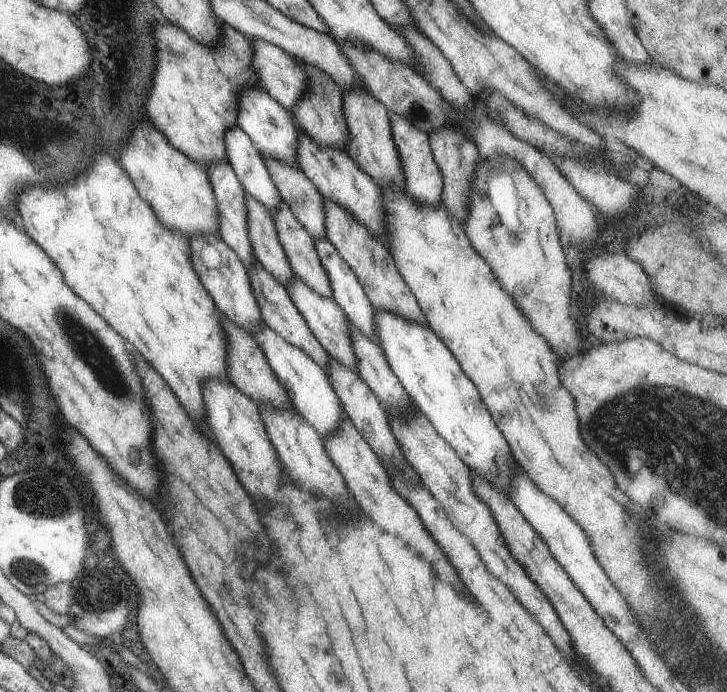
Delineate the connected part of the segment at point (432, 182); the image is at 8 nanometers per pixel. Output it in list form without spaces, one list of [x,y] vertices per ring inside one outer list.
[[[391,113],[388,119],[390,120],[390,131],[404,176],[404,191],[415,202],[429,206],[436,205],[442,191],[442,174],[437,163],[433,160],[428,143],[428,134],[415,128],[408,118],[400,114]]]

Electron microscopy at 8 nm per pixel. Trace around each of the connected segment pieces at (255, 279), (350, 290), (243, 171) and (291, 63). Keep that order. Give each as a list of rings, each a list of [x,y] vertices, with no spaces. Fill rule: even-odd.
[[[257,261],[251,263],[246,271],[248,272],[254,299],[261,313],[262,322],[273,332],[276,332],[276,335],[279,335],[285,342],[292,344],[293,347],[300,348],[324,370],[325,374],[328,374],[326,370],[328,354],[309,330],[288,292]]]
[[[325,237],[315,239],[313,242],[320,263],[327,273],[332,290],[332,299],[339,305],[347,320],[378,344],[372,321],[374,310],[355,273]]]
[[[235,124],[223,133],[223,140],[226,160],[244,192],[261,203],[267,212],[278,209],[281,198],[251,139]]]
[[[251,39],[250,65],[257,76],[259,86],[279,106],[290,108],[306,93],[306,73],[303,64],[274,44],[261,39]]]

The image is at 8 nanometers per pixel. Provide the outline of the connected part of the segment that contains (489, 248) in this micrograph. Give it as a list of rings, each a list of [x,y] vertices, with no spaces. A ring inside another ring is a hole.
[[[491,155],[489,158],[478,156],[474,166],[473,182],[467,196],[467,218],[465,218],[465,232],[479,256],[489,264],[493,270],[499,286],[512,296],[519,310],[527,316],[531,326],[547,340],[552,353],[556,354],[558,362],[565,357],[579,352],[579,335],[575,328],[574,319],[569,317],[569,272],[563,258],[562,239],[559,238],[553,209],[537,183],[516,160],[501,155]],[[485,220],[493,220],[493,226],[485,226]],[[565,344],[565,350],[557,350],[553,345]]]

